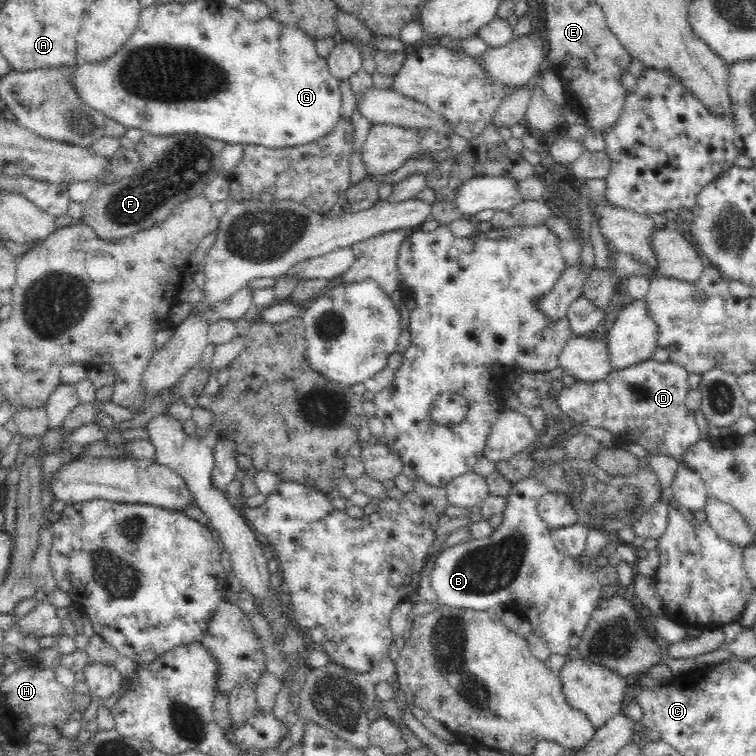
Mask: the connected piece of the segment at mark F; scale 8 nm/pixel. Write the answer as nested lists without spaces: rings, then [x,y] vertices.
[[[145,133],[135,146],[141,161],[137,172],[122,177],[117,182],[94,183],[89,199],[81,203],[83,223],[89,226],[100,240],[119,241],[121,238],[130,236],[133,232],[140,232],[164,222],[170,214],[174,214],[174,210],[178,208],[181,202],[202,193],[203,184],[216,176],[221,167],[220,155],[226,145],[227,142],[222,140],[195,133],[189,135]]]

